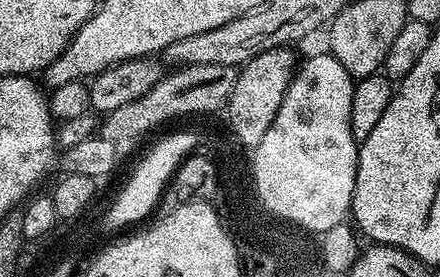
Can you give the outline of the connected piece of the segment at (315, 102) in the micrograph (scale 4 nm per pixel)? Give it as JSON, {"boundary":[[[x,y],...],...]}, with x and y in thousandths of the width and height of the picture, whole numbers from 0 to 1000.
{"boundary":[[[734,191],[718,195],[711,209],[695,213],[693,224],[689,213],[680,227],[673,264],[664,271],[664,300],[655,307],[655,329],[641,361],[641,390],[632,390],[632,419],[623,419],[623,448],[614,448],[614,462],[605,462],[605,491],[595,491],[595,505],[570,545],[568,588],[582,606],[580,625],[589,646],[591,697],[620,758],[634,762],[636,773],[650,773],[657,787],[673,787],[673,798],[682,798],[693,816],[759,823],[761,812],[780,805],[793,783],[800,751],[800,697],[809,661],[814,516],[795,477],[795,361],[805,361],[805,285],[786,260],[786,245],[777,245],[777,231],[768,231],[768,217],[755,191]]]}

